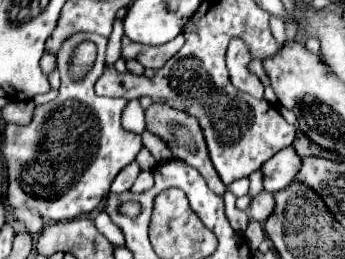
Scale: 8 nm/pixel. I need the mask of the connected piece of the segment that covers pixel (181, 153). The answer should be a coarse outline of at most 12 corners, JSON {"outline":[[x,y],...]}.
{"outline":[[166,103],[146,109],[146,129],[196,167],[216,195],[216,177],[194,117]]}

